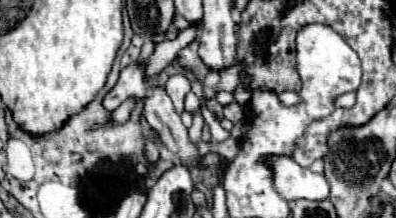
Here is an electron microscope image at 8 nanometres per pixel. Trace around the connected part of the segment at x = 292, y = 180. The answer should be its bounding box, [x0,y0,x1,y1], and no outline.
[266,157,330,201]

